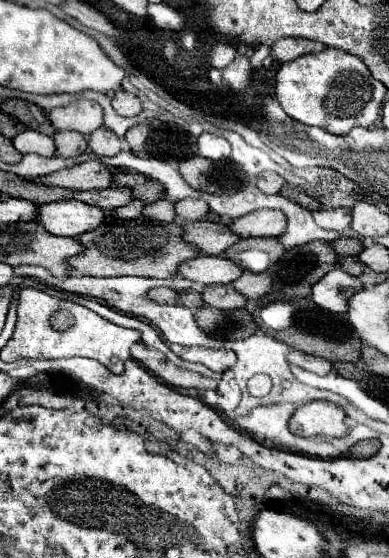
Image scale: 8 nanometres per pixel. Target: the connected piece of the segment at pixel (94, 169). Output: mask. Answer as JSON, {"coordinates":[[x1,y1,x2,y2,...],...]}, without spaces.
{"coordinates":[[85,161,71,169,63,169,45,177,35,179,35,183,49,187,65,187,75,191,87,189,107,189,111,185,111,173,101,161]]}

